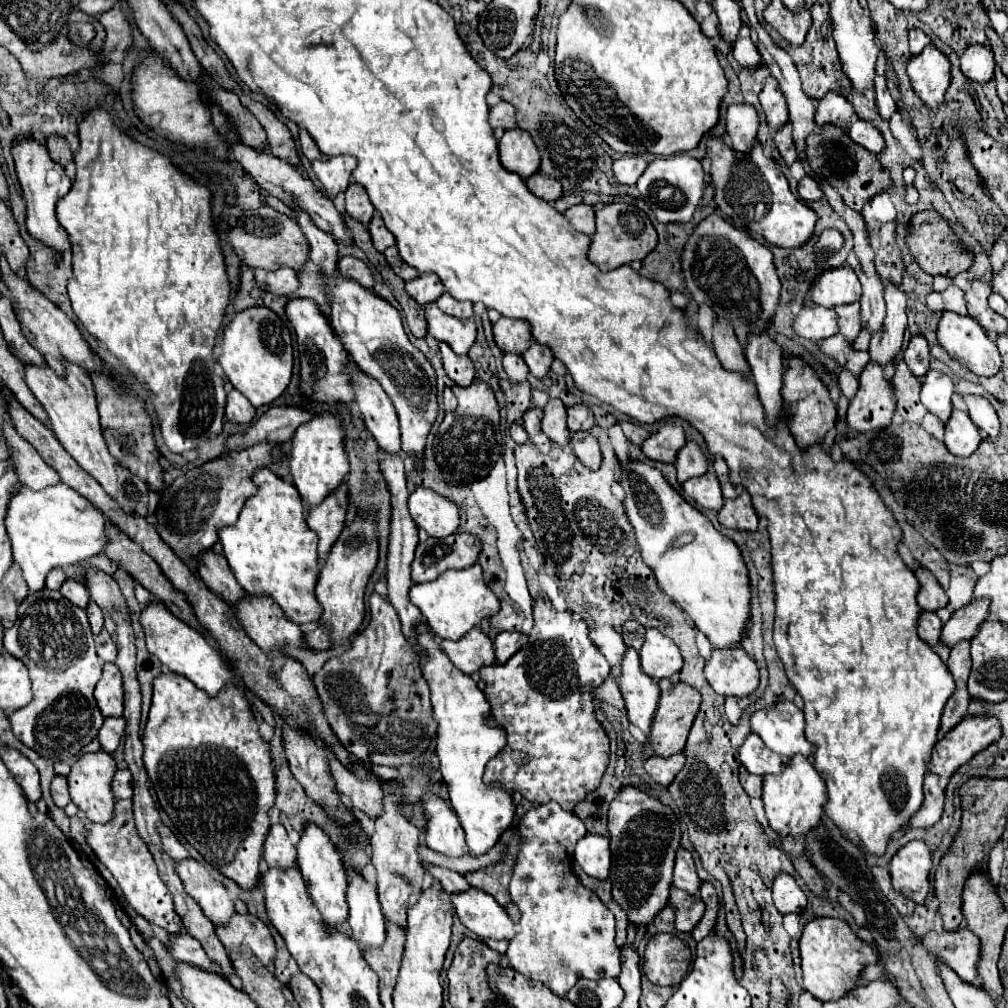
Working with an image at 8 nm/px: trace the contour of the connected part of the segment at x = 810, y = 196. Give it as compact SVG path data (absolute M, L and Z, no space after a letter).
M803 176L803 178L799 180L797 190L799 190L799 196L801 196L805 202L815 202L815 200L821 200L821 198L823 198L823 192L821 192L819 184L817 184L811 176Z

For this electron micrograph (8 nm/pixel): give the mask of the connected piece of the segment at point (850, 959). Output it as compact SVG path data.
M815 918L815 920L811 920L803 928L799 950L801 950L801 960L803 960L801 962L803 986L807 992L811 992L821 1002L843 998L847 992L857 988L859 976L861 976L861 980L877 980L881 976L885 976L881 958L877 962L875 950L867 942L863 942L849 928L849 924L845 920L837 920L837 918Z

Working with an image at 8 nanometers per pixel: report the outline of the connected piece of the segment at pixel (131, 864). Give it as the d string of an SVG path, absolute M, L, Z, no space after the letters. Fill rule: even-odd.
M117 800L115 802L115 818L107 824L87 824L87 844L93 848L97 858L109 868L113 878L119 882L127 902L131 908L141 914L147 922L165 928L169 934L181 934L183 924L173 910L173 900L169 898L169 890L161 882L157 874L155 860L145 846L143 838L137 832L135 818L133 818L133 802L131 800Z

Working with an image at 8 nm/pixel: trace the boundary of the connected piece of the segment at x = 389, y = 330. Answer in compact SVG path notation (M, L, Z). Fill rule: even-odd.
M339 276L335 282L325 282L323 278L323 290L327 292L327 296L331 298L331 326L335 330L335 334L339 336L339 340L343 342L345 350L349 352L349 356L353 358L353 362L369 376L373 376L383 390L389 394L395 410L397 410L397 418L399 418L399 428L401 428L401 450L407 456L413 456L415 460L415 470L423 470L423 458L425 458L425 442L427 442L427 434L439 414L439 404L437 404L437 388L435 388L435 370L431 366L431 362L425 358L425 354L421 350L417 350L411 342L409 336L405 334L403 328L403 320L401 314L383 298L379 298L375 292L359 286L353 280L347 280L343 276Z

